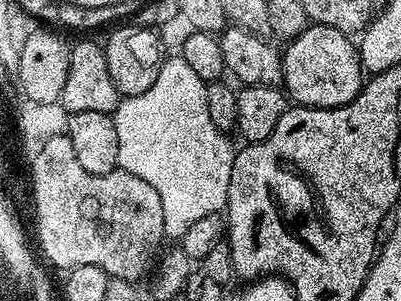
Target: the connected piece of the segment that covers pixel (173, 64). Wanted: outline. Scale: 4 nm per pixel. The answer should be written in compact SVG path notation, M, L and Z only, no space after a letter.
M183 57L165 58L158 69L158 77L146 93L121 98L112 115L118 129L119 170L142 177L146 185L154 185L158 197L162 197L162 217L164 234L169 240L179 240L194 221L201 220L216 212L223 212L228 201L230 189L230 169L236 160L236 151L229 136L220 131L214 121L210 121L210 109L206 109L206 89L208 84Z

